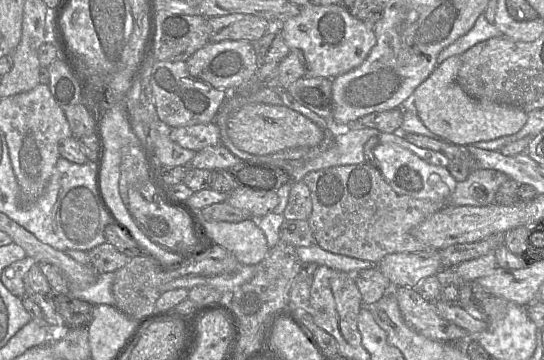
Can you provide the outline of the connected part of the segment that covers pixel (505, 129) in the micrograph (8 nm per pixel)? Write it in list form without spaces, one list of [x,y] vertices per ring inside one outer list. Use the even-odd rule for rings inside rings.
[[[459,55],[447,58],[414,91],[415,107],[423,124],[446,142],[461,146],[518,133],[526,124],[528,113],[515,106],[482,102],[467,95],[456,82],[460,66]]]

